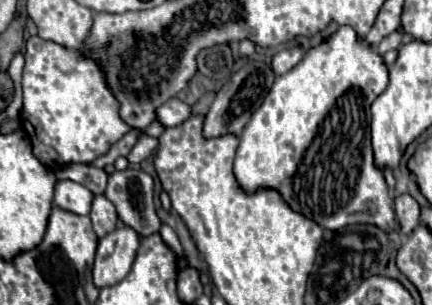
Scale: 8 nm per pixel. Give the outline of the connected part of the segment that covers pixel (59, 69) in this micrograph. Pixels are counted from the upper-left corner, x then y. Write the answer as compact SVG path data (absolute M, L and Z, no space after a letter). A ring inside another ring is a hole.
M29 37L25 43L25 69L23 69L23 129L31 139L33 155L49 169L67 163L93 163L105 155L131 127L119 119L119 105L103 83L103 71L97 63L87 59L85 51L69 51L53 41Z

